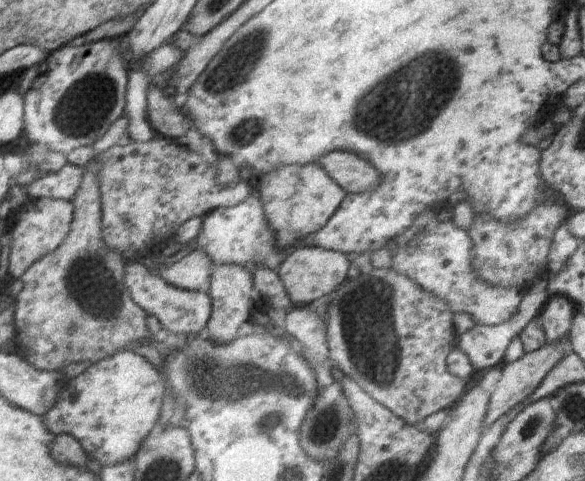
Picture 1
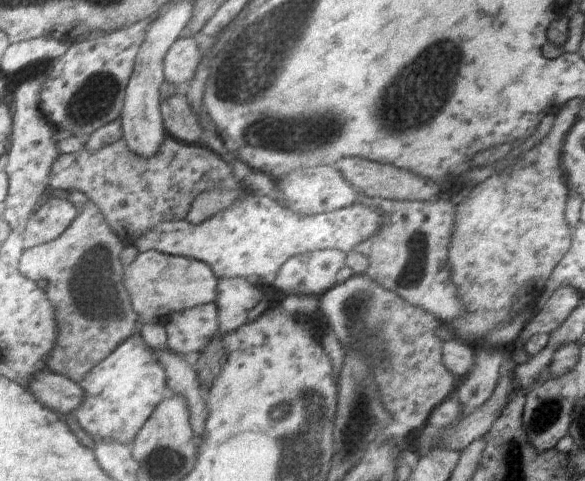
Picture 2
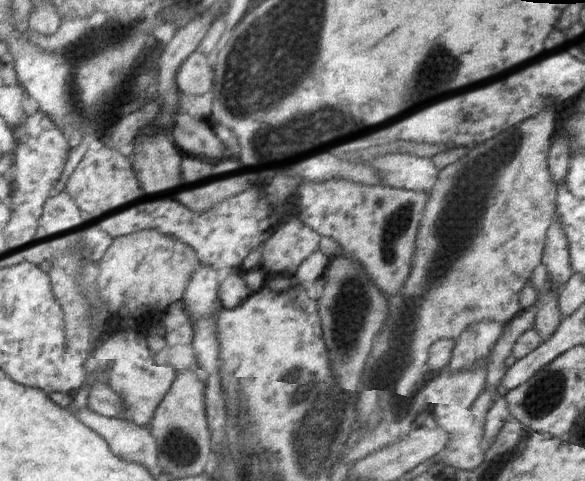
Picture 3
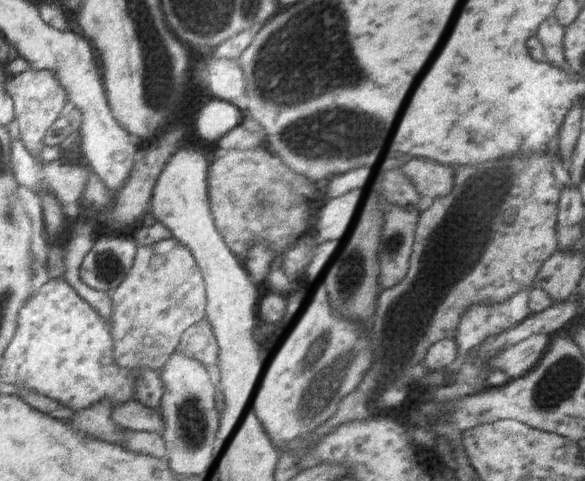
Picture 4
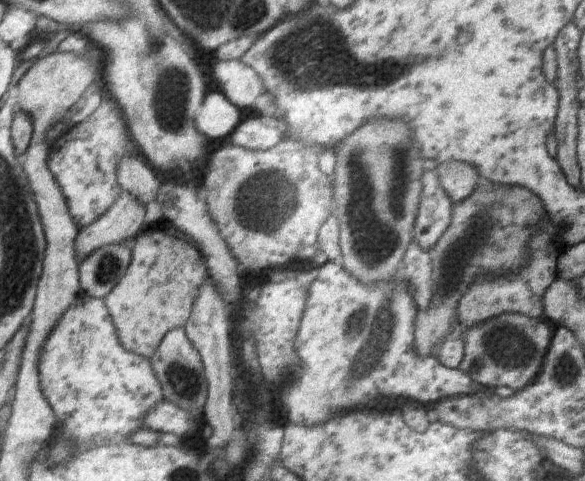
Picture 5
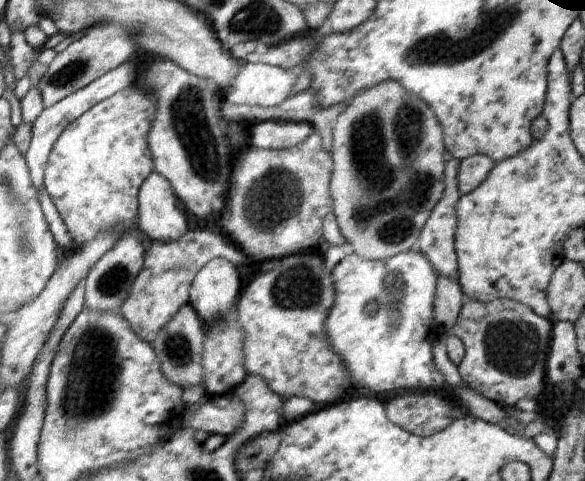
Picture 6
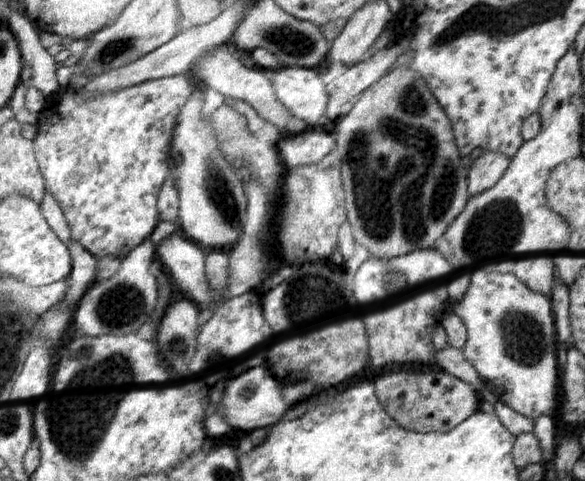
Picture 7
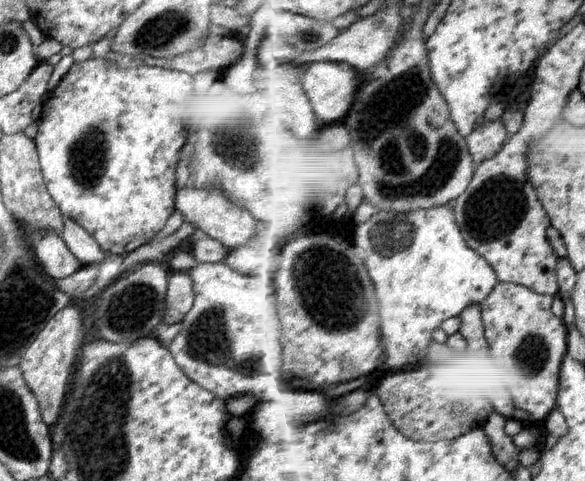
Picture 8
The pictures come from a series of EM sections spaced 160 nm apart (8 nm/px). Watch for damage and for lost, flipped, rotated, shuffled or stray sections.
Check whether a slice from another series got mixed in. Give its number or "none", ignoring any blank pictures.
none

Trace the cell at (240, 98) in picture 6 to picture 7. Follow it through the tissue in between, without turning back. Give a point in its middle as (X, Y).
(302, 90)

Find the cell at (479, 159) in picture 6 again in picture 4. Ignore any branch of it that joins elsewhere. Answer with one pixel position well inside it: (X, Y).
(436, 180)

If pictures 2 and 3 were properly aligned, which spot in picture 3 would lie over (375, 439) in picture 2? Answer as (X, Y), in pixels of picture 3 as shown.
(383, 436)

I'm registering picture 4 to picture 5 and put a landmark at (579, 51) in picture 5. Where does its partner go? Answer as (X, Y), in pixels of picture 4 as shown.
(567, 44)

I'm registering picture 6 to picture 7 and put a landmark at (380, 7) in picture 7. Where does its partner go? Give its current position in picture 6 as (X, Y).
(379, 1)

